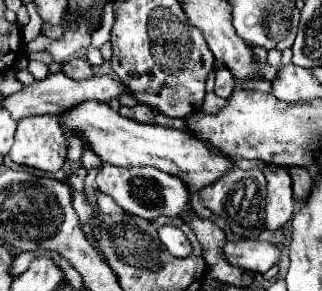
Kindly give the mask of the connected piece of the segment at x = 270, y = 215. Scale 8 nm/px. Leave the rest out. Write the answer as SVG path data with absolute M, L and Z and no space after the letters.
M266 166L266 228L282 228L294 214L292 178L288 166Z

